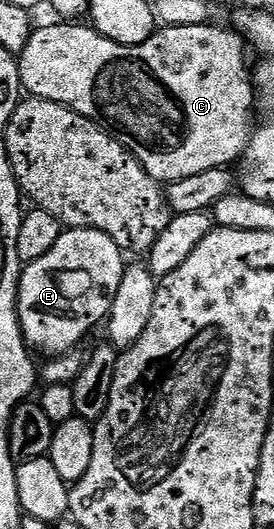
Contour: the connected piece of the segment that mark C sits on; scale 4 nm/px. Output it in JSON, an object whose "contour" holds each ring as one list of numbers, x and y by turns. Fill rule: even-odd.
{"contour":[[56,23,60,25,44,25,33,28,32,35,26,47,18,55,20,66,20,83,25,94,41,97,47,101,53,101,64,105,67,109,73,109,78,115,90,119,96,125,101,125,122,147,126,147,142,163,142,167,155,181,171,183,190,179,190,175,202,175,202,171,214,171,225,167,232,167,243,158,248,141,254,132,252,125,252,108,258,105,258,89,254,84,254,73,248,70,248,53,246,42,239,32,231,28,219,29,213,23,203,25,164,25,157,28,146,39,146,43,137,45,123,45,114,43,102,36,91,24,85,23]]}

